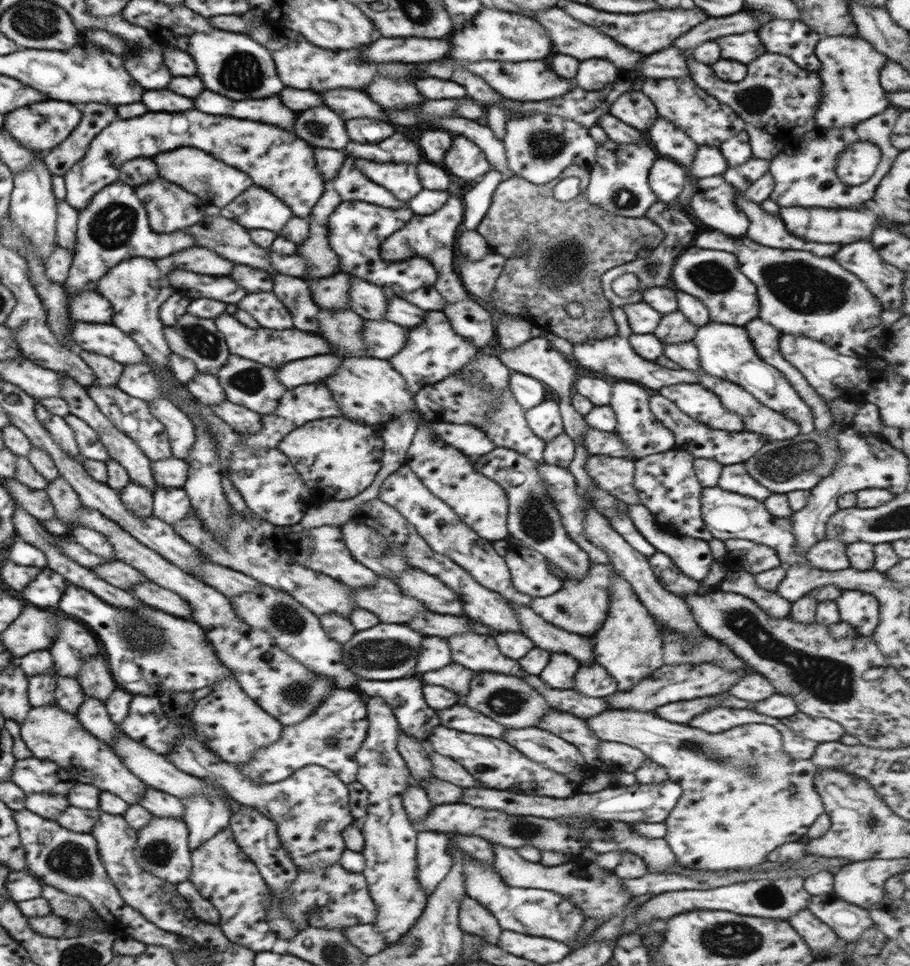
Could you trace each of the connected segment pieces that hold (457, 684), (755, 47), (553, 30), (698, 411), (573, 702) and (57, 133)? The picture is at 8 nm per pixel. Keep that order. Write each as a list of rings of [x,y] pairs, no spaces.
[[[450,663],[438,670],[419,674],[423,684],[440,685],[459,694],[459,702],[464,703],[464,698],[468,695],[470,681],[475,672],[456,663]]]
[[[756,31],[746,34],[733,34],[716,40],[720,44],[722,58],[730,58],[744,64],[750,64],[766,50]]]
[[[556,5],[548,10],[539,10],[538,12],[521,10],[519,14],[539,20],[540,24],[548,31],[550,38],[554,40],[556,52],[560,52],[560,54],[568,54],[568,56],[574,56],[574,58],[578,58],[578,60],[606,58],[606,60],[610,60],[614,66],[626,68],[626,70],[636,70],[636,64],[638,64],[640,60],[644,60],[644,54],[634,52],[634,50],[630,52],[628,48],[624,48],[622,44],[618,44],[618,42],[612,40],[610,36],[598,32],[596,28],[590,28],[590,26],[586,26],[586,24],[580,24],[578,20],[574,20],[572,16],[568,16],[564,10],[560,10],[560,7]]]
[[[700,383],[674,384],[656,390],[656,394],[671,400],[676,406],[702,424],[708,424],[716,430],[742,432],[743,420],[720,404],[715,392],[702,388]]]
[[[526,675],[519,678],[526,681],[526,684],[532,686],[539,692],[552,709],[560,712],[568,712],[574,716],[586,720],[592,716],[600,715],[600,712],[612,710],[605,697],[592,697],[584,694],[578,694],[577,690],[558,690],[558,688],[548,688],[542,682],[542,679],[536,675]]]
[[[48,100],[34,103],[28,107],[18,108],[5,115],[4,132],[10,134],[24,148],[47,152],[51,148],[58,146],[63,140],[66,140],[72,131],[78,127],[80,122],[80,110],[68,102],[60,100]]]

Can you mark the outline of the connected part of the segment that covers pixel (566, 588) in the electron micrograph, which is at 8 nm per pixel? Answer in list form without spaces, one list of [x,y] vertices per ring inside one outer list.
[[[549,562],[549,569],[562,580],[562,589],[547,597],[534,597],[530,604],[534,613],[566,632],[591,637],[598,634],[610,612],[610,586],[614,582],[614,576],[618,576],[611,563],[591,562],[590,571],[584,578],[568,578],[551,562]]]

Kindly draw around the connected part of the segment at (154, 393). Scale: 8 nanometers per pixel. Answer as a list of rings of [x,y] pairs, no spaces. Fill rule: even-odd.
[[[144,363],[125,364],[116,386],[126,394],[146,402],[164,397],[152,368]]]

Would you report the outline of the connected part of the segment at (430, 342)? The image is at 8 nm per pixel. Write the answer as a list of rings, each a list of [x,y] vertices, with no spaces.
[[[428,311],[425,314],[423,323],[417,324],[415,327],[409,329],[405,346],[389,358],[389,363],[394,367],[396,373],[399,373],[406,379],[408,390],[415,395],[421,388],[424,388],[424,386],[441,382],[448,376],[454,375],[454,372],[462,370],[464,365],[473,361],[475,356],[480,353],[484,355],[489,353],[489,351],[487,351],[486,348],[474,346],[467,338],[456,334],[448,322],[446,315],[443,314],[443,311]]]

